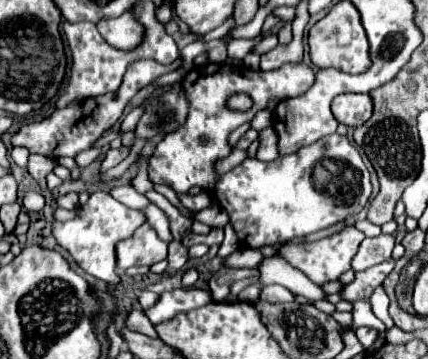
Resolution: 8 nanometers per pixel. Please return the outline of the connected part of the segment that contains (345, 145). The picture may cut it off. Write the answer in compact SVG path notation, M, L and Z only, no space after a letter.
M336 133L270 163L246 159L224 173L222 183L214 189L216 201L228 211L238 241L250 249L286 243L294 237L306 237L335 225L358 214L368 203L370 193L370 173L360 153L352 147L348 137Z

